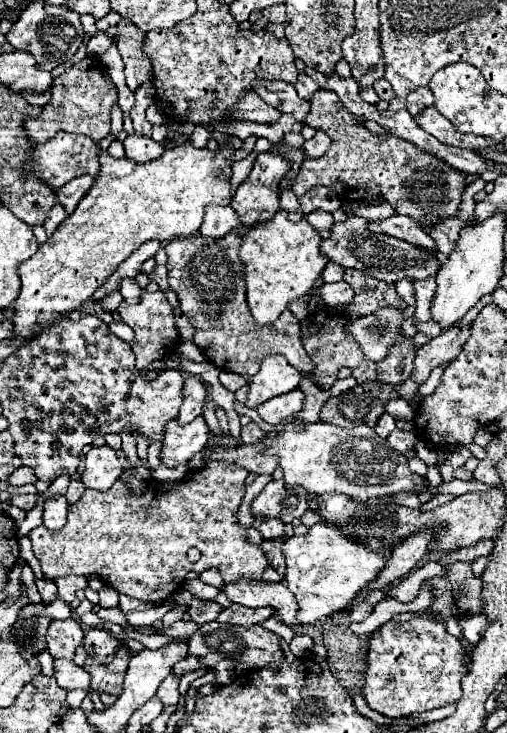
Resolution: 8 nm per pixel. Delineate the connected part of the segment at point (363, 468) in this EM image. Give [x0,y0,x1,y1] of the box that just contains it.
[264,423,424,501]

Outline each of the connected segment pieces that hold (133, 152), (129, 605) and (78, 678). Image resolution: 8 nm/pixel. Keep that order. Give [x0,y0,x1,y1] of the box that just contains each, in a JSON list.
[[124,135,164,163],[120,595,172,627],[54,659,90,691]]

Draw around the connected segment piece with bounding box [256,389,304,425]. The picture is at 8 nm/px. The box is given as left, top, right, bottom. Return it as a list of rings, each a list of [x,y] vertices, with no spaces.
[[[300,389],[280,395],[280,397],[272,397],[270,401],[266,401],[264,405],[258,405],[256,411],[258,415],[272,425],[278,425],[286,419],[290,419],[294,413],[298,413],[302,409],[304,403],[304,393]]]

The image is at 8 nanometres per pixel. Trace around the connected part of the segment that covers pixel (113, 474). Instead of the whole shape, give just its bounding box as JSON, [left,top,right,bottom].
[82,447,122,491]

